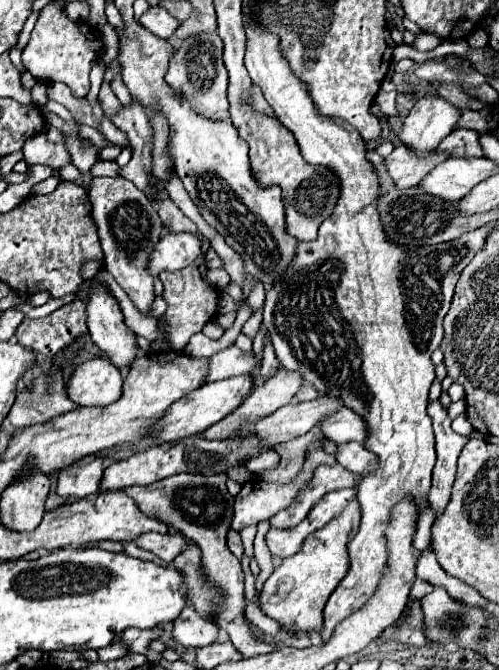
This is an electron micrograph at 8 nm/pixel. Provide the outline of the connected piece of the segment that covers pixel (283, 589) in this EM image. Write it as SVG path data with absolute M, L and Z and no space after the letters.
M356 499L350 501L350 505L346 505L346 509L338 517L334 517L334 521L324 525L322 531L306 537L302 549L294 553L294 557L286 557L266 581L260 593L262 611L268 617L276 619L282 629L296 635L302 635L308 629L322 629L322 609L330 593L338 587L338 583L342 581L342 577L346 577L350 569L348 541L354 533L352 517L360 517Z

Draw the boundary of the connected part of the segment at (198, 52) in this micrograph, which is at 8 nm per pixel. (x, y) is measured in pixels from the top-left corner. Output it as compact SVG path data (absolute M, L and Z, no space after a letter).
M216 31L186 37L182 41L182 45L170 57L166 81L170 83L170 87L176 93L184 95L190 101L190 105L196 113L214 117L214 119L228 117L228 97L226 97L228 73L226 73L224 61L222 61L222 41Z

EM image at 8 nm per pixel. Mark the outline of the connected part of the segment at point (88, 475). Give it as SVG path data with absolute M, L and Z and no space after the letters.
M96 457L88 463L78 461L76 465L70 465L58 473L58 483L56 483L56 493L64 497L66 501L78 501L84 497L90 497L98 493L100 479L104 473L104 459Z

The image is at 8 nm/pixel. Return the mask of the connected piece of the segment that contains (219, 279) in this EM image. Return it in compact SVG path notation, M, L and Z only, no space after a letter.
M208 269L206 279L208 279L210 283L214 283L216 287L226 287L226 285L230 283L230 275L228 275L224 269Z

